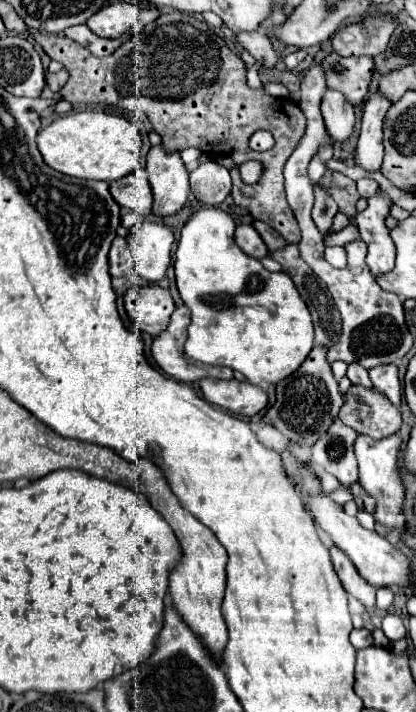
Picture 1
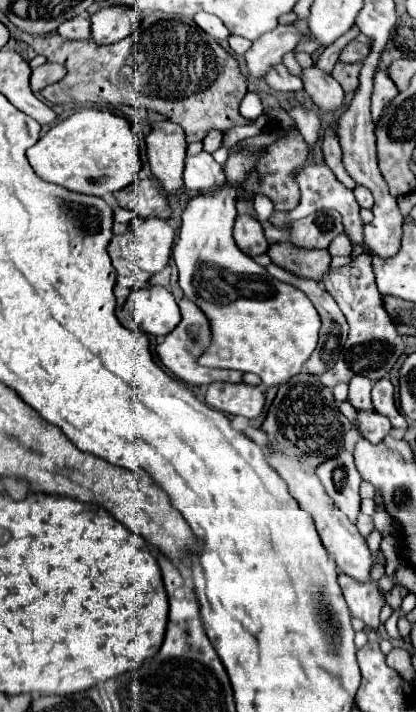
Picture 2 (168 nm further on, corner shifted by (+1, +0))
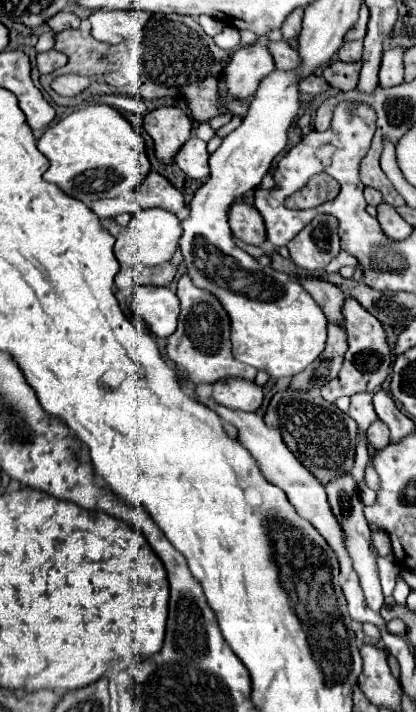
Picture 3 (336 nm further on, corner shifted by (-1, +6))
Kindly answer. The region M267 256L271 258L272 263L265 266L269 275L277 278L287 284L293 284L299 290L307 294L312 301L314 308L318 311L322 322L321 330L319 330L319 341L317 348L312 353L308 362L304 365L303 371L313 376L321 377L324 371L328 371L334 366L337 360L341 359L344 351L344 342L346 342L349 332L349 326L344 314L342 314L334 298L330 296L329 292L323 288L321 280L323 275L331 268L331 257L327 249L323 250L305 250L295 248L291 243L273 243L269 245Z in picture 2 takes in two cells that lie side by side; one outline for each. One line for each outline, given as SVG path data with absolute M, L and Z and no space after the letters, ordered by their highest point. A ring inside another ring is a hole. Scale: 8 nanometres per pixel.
M286 241L269 245L267 256L279 268L283 268L299 278L315 280L318 283L321 283L323 275L327 274L331 268L331 257L327 249L298 249Z
M273 263L265 266L265 269L271 277L277 278L287 284L293 284L299 290L302 290L302 292L307 294L308 298L312 301L316 311L318 311L322 322L321 330L319 330L319 341L314 353L312 353L310 359L308 359L308 362L304 365L303 371L310 375L321 377L321 374L324 373L324 371L328 371L328 369L334 366L334 363L337 362L337 360L341 359L344 351L344 342L346 342L349 332L348 322L344 317L344 314L342 314L340 308L336 305L334 298L330 296L329 292L326 292L326 289L323 288L321 283L315 282L315 280L299 278L298 276L295 276L295 274L287 272L287 270L279 268L279 266L276 266L276 264Z

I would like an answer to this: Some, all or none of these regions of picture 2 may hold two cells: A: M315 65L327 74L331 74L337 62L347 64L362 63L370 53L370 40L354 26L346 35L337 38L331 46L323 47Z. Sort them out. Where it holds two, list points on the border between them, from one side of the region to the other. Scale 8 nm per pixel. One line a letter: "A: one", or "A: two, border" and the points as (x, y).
A: two, border (361, 33), (339, 53), (339, 60)

